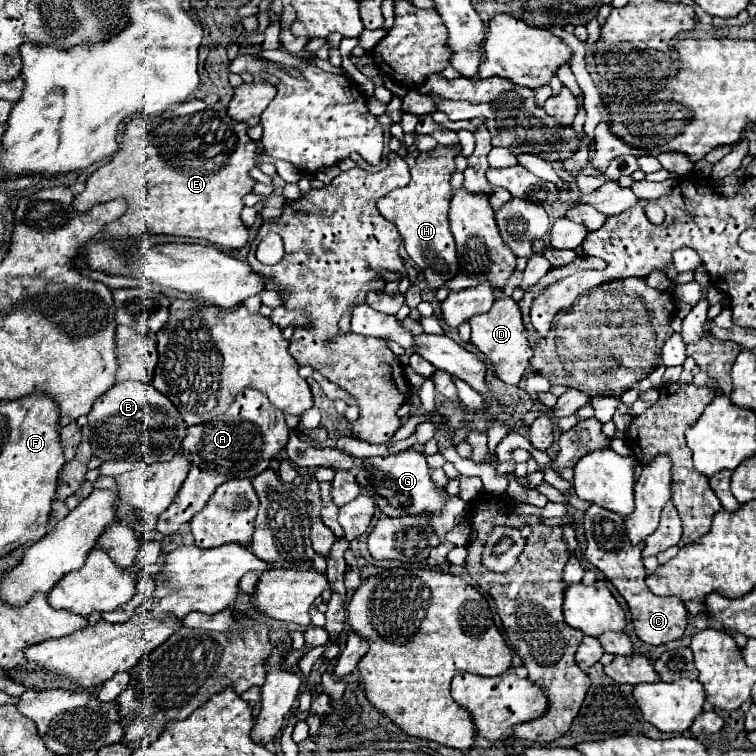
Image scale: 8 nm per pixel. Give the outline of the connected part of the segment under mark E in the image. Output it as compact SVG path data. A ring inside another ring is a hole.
M192 98L182 106L166 112L154 122L154 116L134 116L126 122L122 136L122 148L100 166L86 182L80 196L74 198L76 210L90 210L94 204L108 202L112 198L126 198L128 210L120 220L106 226L106 238L128 238L142 234L176 234L202 238L212 244L234 250L248 242L248 228L244 226L240 212L244 208L242 196L252 190L256 180L248 174L256 166L258 144L246 134L248 124L236 122L226 112L226 106L212 106L204 100Z

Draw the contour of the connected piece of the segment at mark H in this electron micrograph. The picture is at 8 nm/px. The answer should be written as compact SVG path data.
M438 146L432 154L420 154L416 158L414 168L410 168L412 180L408 182L408 186L386 194L376 204L380 214L386 220L396 224L402 236L402 244L408 256L412 258L412 262L420 266L422 272L442 274L444 284L450 278L454 278L454 274L458 272L456 244L448 228L448 210L450 210L450 198L452 198L450 174L456 170L454 168L456 154L458 154L456 148L444 148L444 146Z

